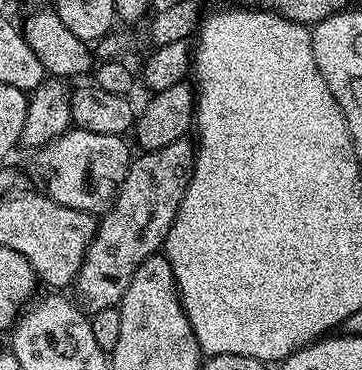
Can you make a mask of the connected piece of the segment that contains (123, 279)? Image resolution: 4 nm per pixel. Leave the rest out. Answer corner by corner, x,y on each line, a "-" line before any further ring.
181,137
176,143
168,143
168,147
139,152
131,160
128,175
124,175
124,183
118,188
118,197
110,210
101,214
84,263
72,283
73,296
83,310
93,314
118,307
136,269
165,246
184,191
194,175
195,152
195,142

